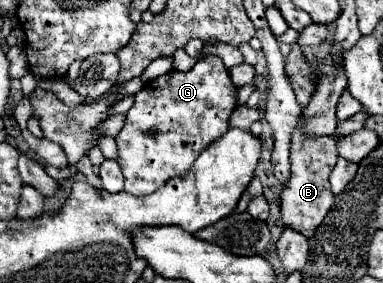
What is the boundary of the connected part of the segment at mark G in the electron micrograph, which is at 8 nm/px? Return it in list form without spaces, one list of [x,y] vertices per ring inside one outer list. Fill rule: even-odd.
[[[217,56],[203,58],[193,66],[189,72],[169,72],[163,74],[143,86],[141,92],[135,96],[133,108],[127,112],[127,124],[117,134],[117,146],[119,146],[119,166],[125,174],[125,192],[133,196],[147,196],[159,190],[165,182],[171,178],[183,178],[193,162],[197,160],[199,152],[207,148],[211,142],[215,142],[219,136],[223,136],[229,130],[229,116],[237,106],[235,98],[237,88],[233,86],[229,72]],[[149,130],[157,130],[155,136],[149,134]]]

